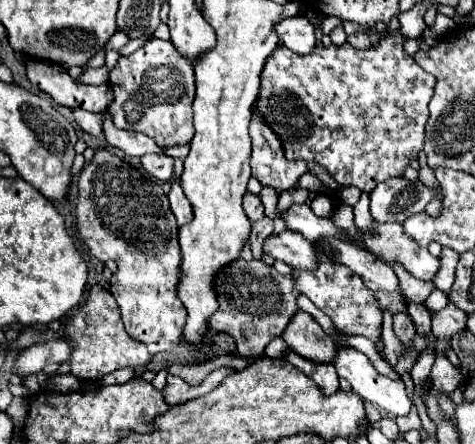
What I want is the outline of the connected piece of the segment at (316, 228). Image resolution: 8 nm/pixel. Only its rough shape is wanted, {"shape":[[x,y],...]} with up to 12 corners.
{"shape":[[292,205],[280,215],[286,229],[310,241],[320,237],[348,237],[330,219],[312,209]]}

